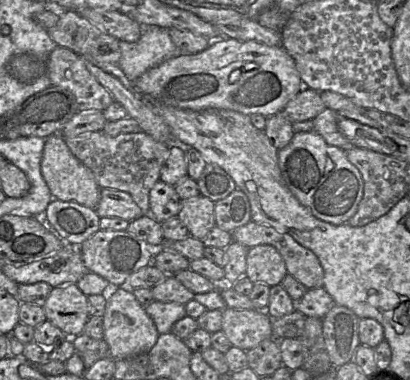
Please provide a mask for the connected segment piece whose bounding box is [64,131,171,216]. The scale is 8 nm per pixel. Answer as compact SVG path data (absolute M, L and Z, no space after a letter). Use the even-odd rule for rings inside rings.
M94 131L64 139L72 154L91 170L101 189L111 188L128 193L144 216L150 214L149 193L160 180L160 171L171 144L157 142L142 131L115 137L103 131Z

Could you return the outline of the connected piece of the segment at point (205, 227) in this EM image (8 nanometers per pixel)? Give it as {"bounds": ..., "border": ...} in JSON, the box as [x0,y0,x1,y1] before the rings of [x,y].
{"bounds":[177,195,216,240],"border":[[[202,195],[181,200],[181,209],[177,217],[188,229],[190,236],[203,240],[216,226],[214,204]]]}

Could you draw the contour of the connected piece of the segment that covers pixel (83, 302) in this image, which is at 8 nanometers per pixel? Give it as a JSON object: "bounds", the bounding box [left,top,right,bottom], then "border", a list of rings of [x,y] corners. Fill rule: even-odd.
{"bounds":[42,285,89,338],"border":[[[77,285],[52,288],[42,308],[46,320],[69,338],[83,334],[89,320],[88,297],[79,290]]]}

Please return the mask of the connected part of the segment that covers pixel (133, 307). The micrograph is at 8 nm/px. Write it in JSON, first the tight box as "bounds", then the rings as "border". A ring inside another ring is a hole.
{"bounds":[103,286,160,360],"border":[[[126,286],[114,287],[109,290],[103,316],[103,326],[103,340],[107,343],[109,357],[113,360],[131,358],[149,352],[160,336],[145,309],[136,300],[132,290]]]}

